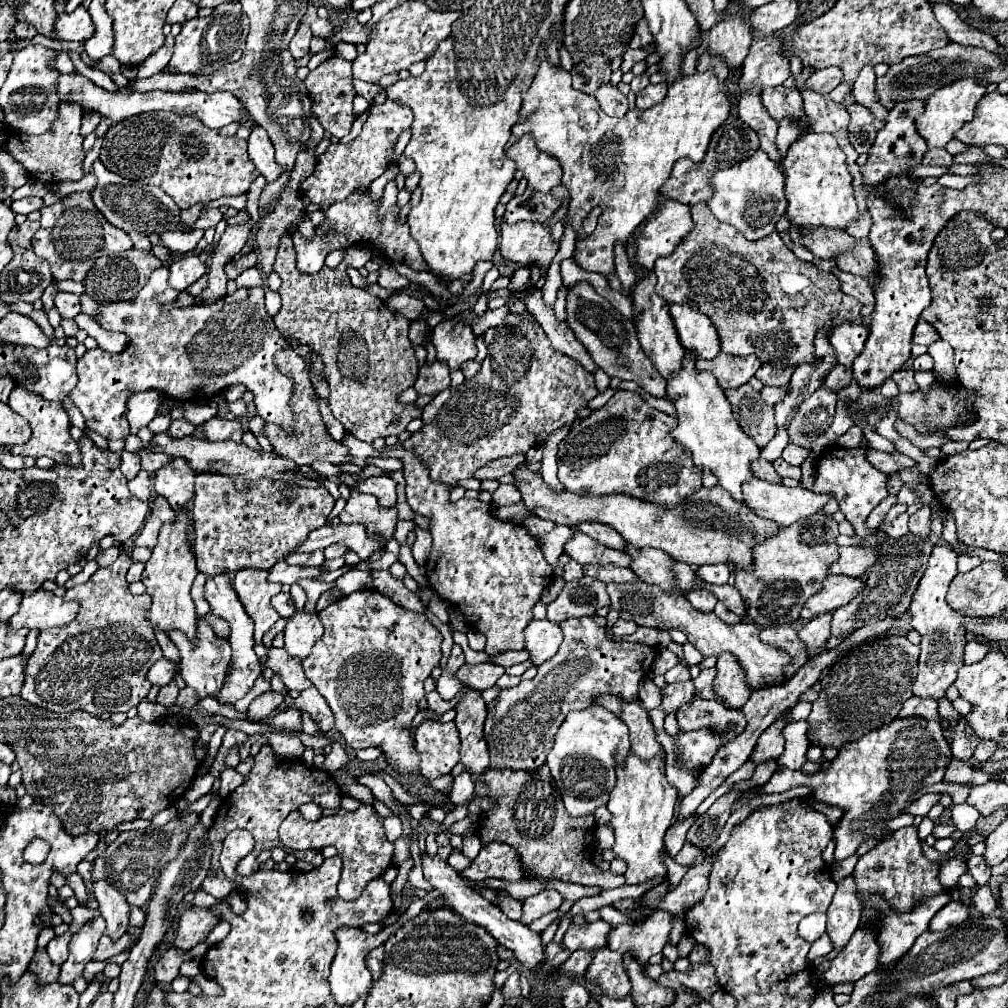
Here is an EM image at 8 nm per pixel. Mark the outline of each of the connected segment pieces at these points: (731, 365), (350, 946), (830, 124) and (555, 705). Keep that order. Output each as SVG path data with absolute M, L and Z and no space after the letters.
M719 354L713 360L697 358L697 370L709 370L715 374L721 388L737 388L745 384L761 366L757 356L731 356Z
M434 890L428 892L428 894L423 898L416 898L410 904L409 908L399 915L398 920L391 926L384 928L379 934L371 936L371 934L365 934L361 928L353 928L353 926L341 926L335 930L335 940L337 940L337 952L335 952L335 958L331 962L331 976L329 976L329 984L331 984L331 994L335 998L337 1004L353 1004L359 996L363 994L369 994L371 990L371 972L367 970L367 964L365 964L365 958L367 954L377 948L379 944L383 944L387 938L402 926L407 920L415 918L421 910L430 902L438 899L442 896L442 892Z
M805 66L803 72L799 76L795 76L795 88L801 92L803 96L803 110L807 114L809 120L813 120L813 132L827 132L831 134L841 150L847 154L847 168L853 177L852 187L853 196L857 200L859 212L867 212L865 208L865 194L863 194L863 184L861 184L861 172L857 166L857 152L853 150L853 146L849 144L849 136L847 136L847 124L849 124L849 114L845 110L845 106L833 102L827 94L817 94L811 88L807 88L807 78L815 72L815 68Z
M589 616L589 618L573 618L561 624L563 644L551 660L545 660L537 668L537 676L531 680L521 680L519 686L505 688L499 696L487 704L487 720L485 720L485 740L489 746L491 768L511 768L511 770L535 770L545 764L549 748L553 746L553 736L561 726L561 720L571 710L581 710L593 706L593 696L597 694L615 694L623 700L637 700L639 682L647 676L657 650L637 642L611 642L605 636L605 618Z

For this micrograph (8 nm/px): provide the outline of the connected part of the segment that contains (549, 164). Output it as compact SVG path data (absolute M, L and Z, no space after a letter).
M531 134L521 136L509 150L509 160L517 162L517 168L523 170L529 180L529 188L537 188L539 192L549 192L561 182L561 164L553 156L541 152Z

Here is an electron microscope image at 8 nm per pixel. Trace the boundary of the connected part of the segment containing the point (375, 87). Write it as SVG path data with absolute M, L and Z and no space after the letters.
M353 78L353 84L356 92L363 96L370 105L374 105L374 102L376 105L381 105L387 99L385 89L378 84L363 82L356 78Z

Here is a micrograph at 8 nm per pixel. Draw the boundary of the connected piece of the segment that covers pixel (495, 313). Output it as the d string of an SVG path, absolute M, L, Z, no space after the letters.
M507 305L497 308L495 310L488 309L485 315L479 316L478 321L469 323L475 336L481 336L488 328L497 328L506 324L506 317L509 313Z

